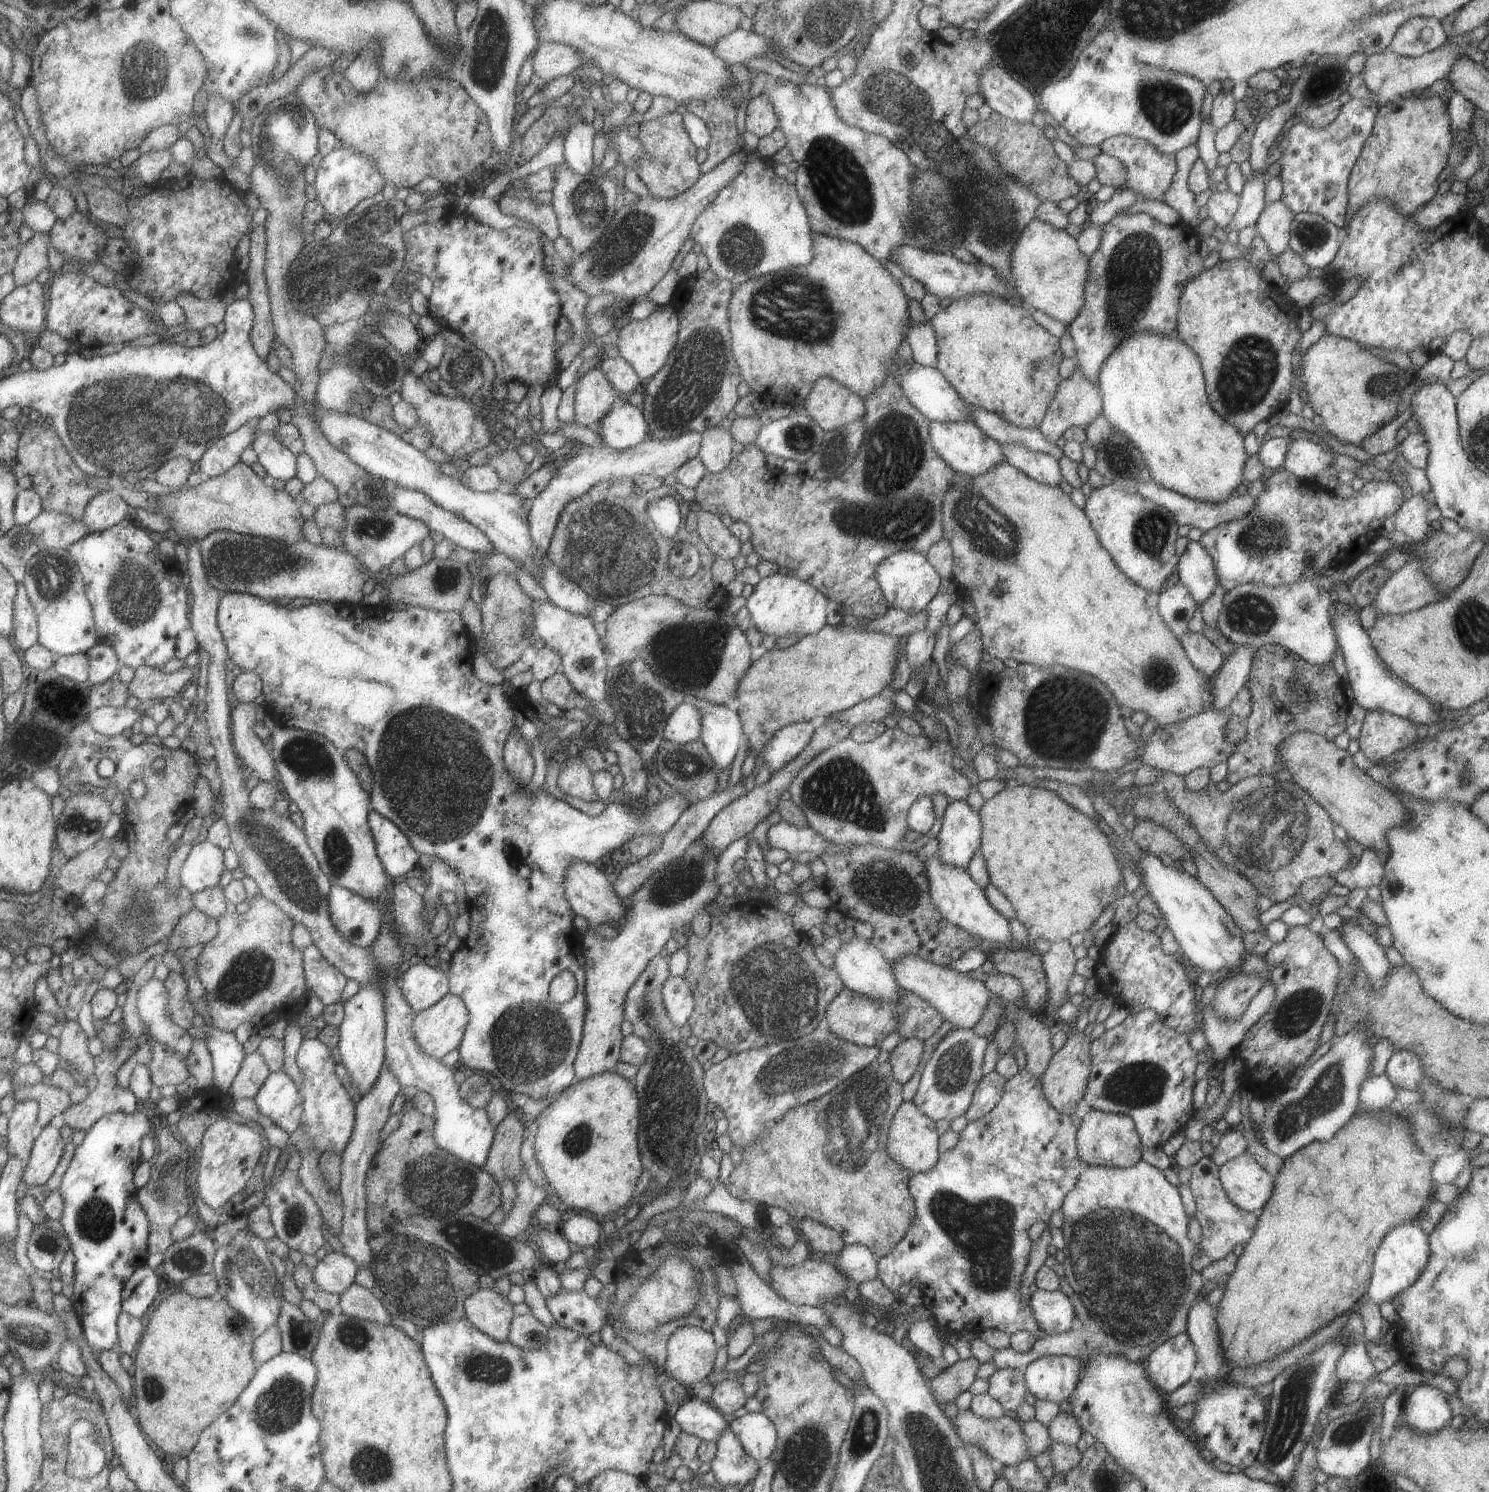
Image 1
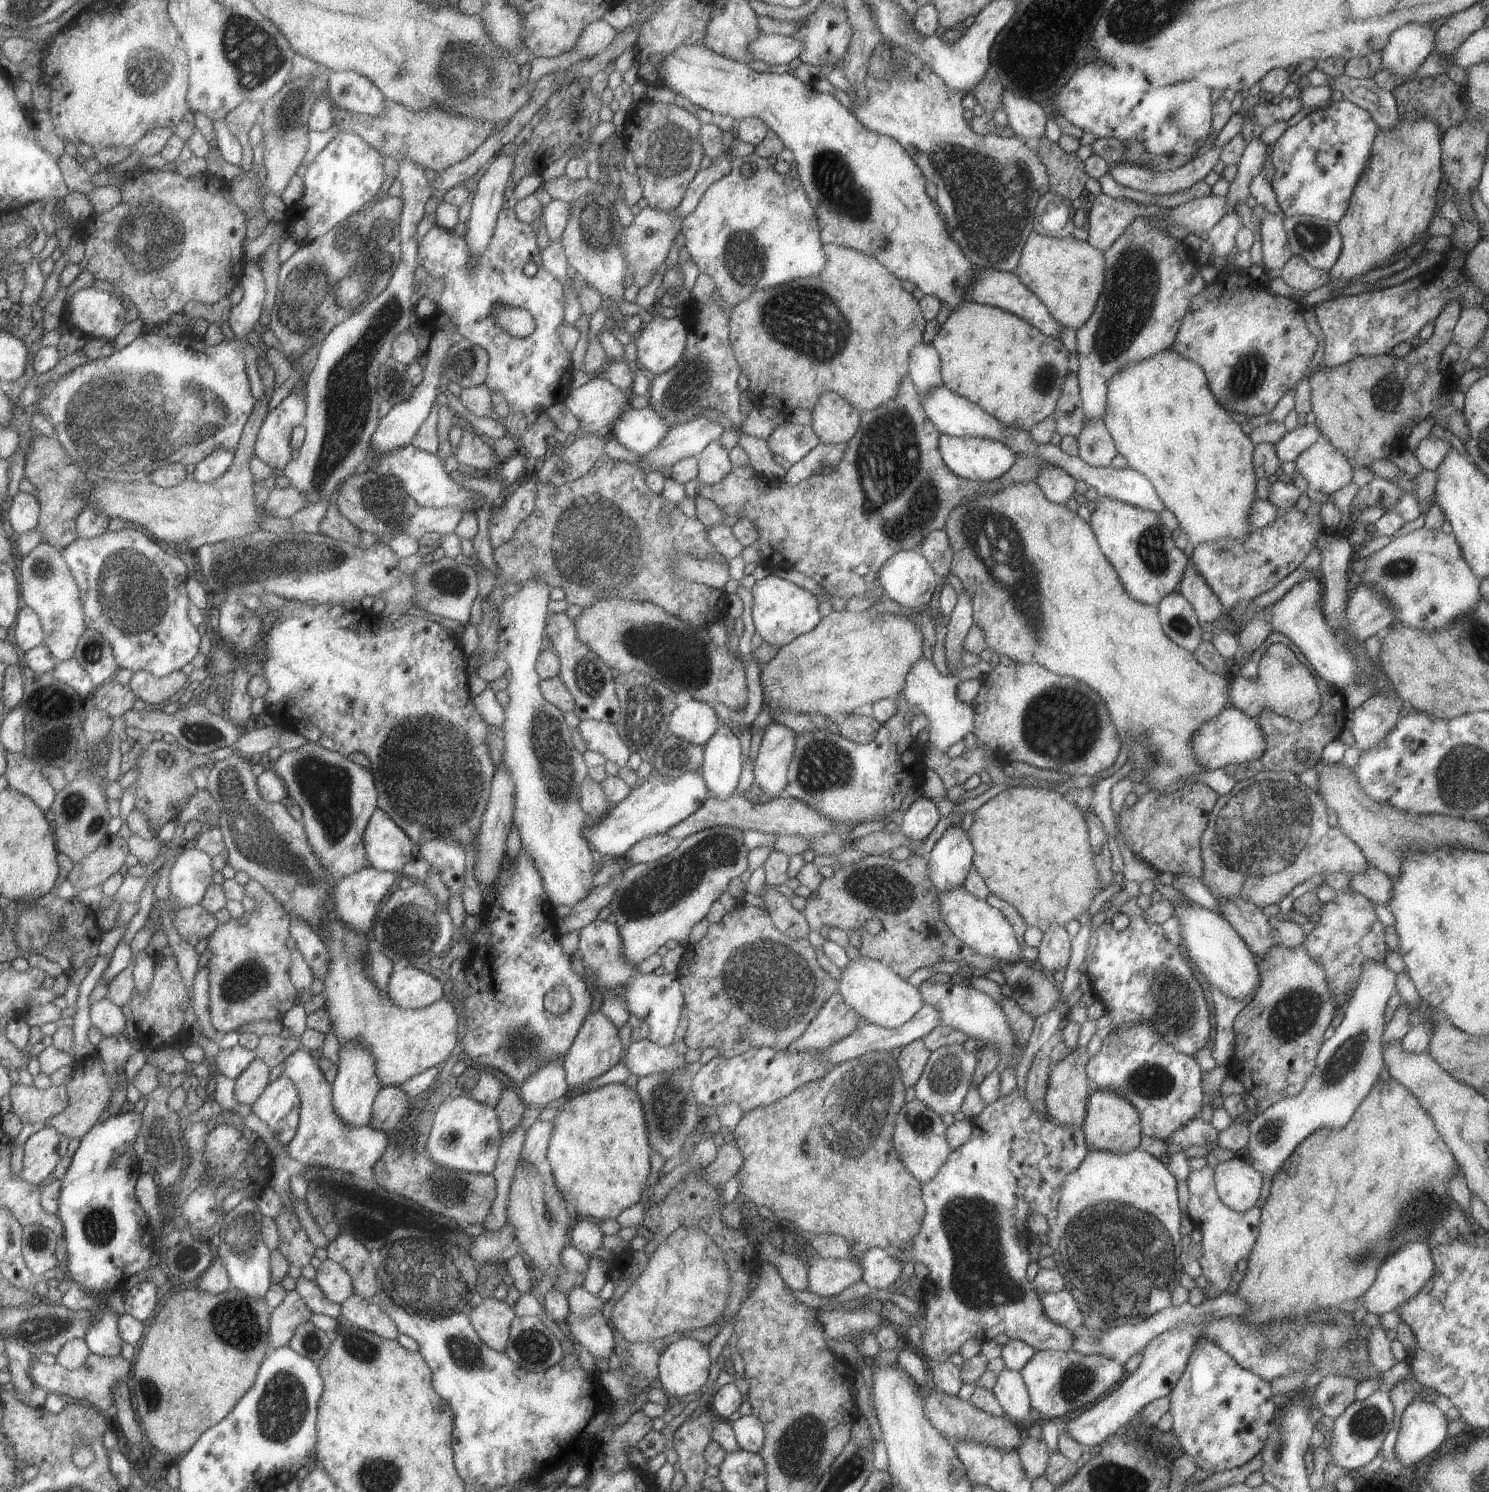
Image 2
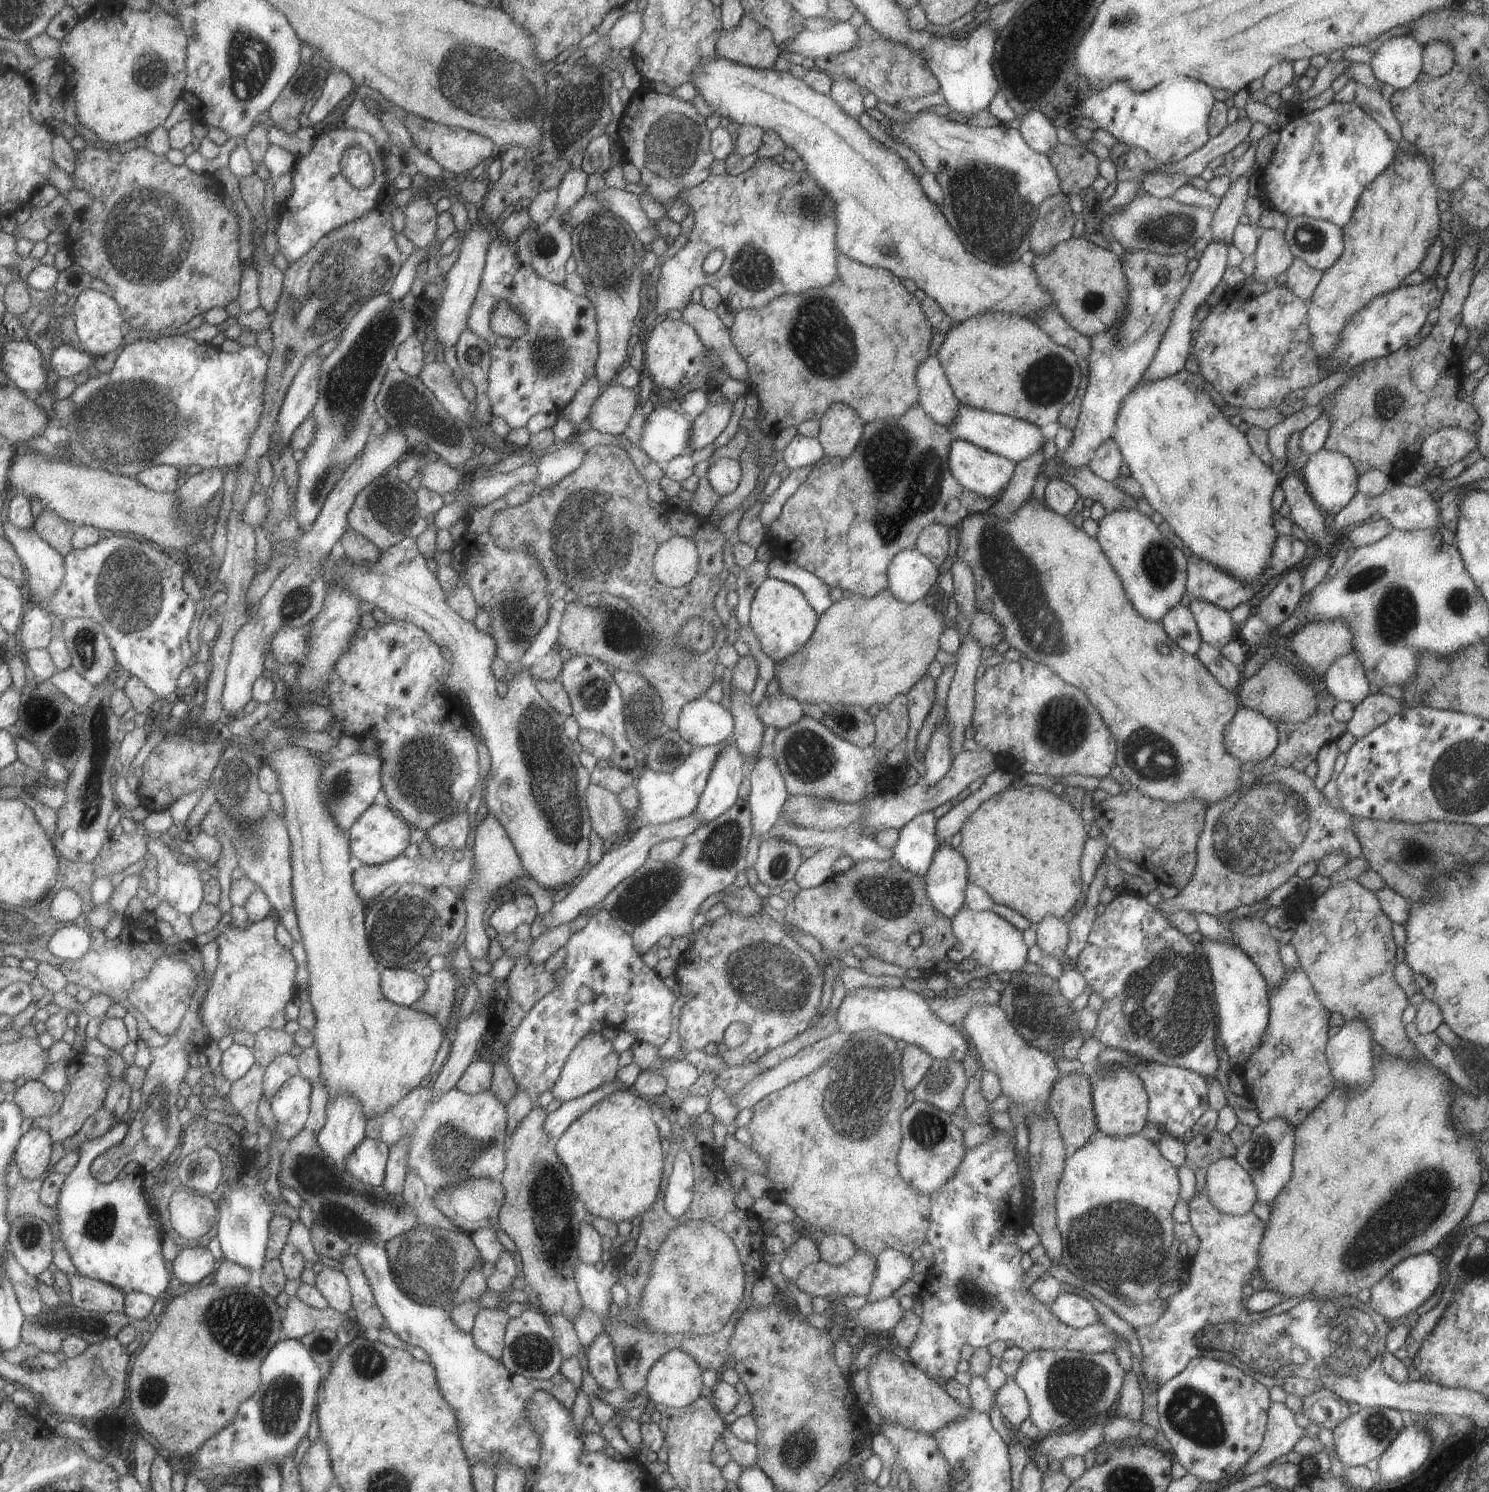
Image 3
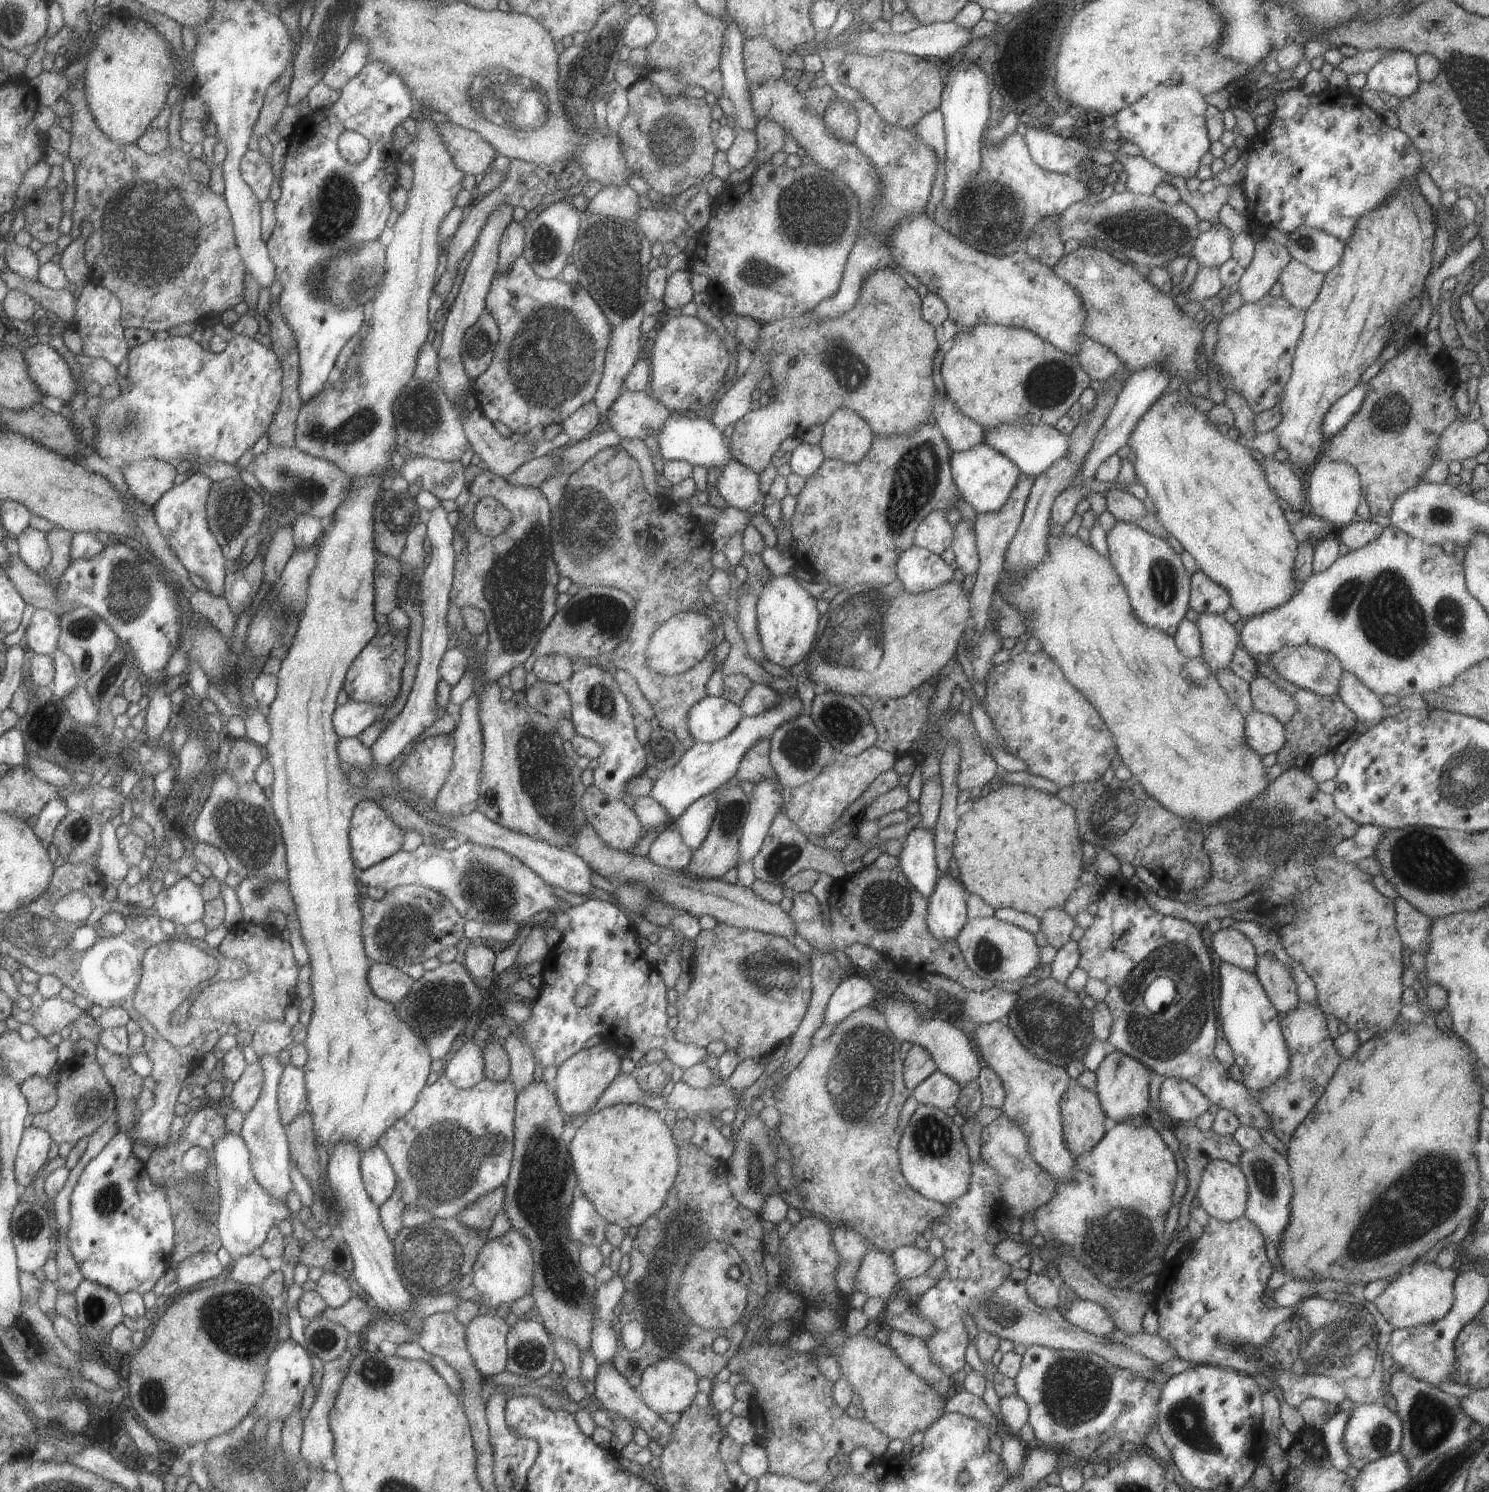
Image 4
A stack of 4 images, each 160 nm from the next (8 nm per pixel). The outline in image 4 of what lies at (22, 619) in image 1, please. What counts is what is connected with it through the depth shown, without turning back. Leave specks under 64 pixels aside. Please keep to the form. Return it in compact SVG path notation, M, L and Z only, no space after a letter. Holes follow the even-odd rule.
M52 610L34 611L23 639L31 653L52 655L59 648L61 621L61 616Z

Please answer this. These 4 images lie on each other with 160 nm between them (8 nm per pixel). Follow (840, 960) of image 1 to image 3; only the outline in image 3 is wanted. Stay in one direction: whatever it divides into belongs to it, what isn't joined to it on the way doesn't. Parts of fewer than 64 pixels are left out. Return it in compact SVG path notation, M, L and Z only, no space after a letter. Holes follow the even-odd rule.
M861 987L849 991L836 1009L837 1031L857 1034L859 1031L873 1030L892 1039L903 1040L912 1045L919 1045L932 1059L953 1059L961 1062L967 1052L967 1043L962 1031L955 1026L945 1024L937 1018L927 1006L923 993L899 988Z

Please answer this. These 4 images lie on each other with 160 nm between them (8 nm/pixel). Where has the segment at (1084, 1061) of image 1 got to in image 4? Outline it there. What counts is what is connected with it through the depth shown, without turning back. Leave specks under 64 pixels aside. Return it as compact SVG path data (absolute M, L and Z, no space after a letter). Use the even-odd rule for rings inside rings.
M1072 1082L1058 1103L1062 1116L1062 1137L1071 1156L1090 1151L1105 1134L1105 1116L1097 1095Z

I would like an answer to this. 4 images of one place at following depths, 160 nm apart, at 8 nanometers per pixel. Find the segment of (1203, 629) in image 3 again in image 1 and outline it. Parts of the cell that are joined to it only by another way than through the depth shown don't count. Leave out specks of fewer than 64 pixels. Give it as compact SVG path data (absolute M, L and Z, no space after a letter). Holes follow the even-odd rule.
M1190 541L1178 556L1174 580L1185 585L1196 604L1201 604L1213 592L1218 581L1213 559L1198 543Z

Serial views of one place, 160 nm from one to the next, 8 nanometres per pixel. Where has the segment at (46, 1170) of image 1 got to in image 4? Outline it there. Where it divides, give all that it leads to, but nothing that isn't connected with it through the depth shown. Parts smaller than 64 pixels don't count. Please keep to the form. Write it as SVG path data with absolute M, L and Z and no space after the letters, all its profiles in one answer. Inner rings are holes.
M32 1126L26 1128L16 1160L16 1177L22 1188L30 1186L50 1160L53 1141L47 1130Z

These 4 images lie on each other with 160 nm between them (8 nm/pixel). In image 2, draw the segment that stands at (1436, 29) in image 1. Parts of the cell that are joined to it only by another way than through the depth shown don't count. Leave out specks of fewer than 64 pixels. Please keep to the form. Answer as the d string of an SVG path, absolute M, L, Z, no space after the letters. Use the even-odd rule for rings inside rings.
M1405 23L1397 27L1381 50L1381 69L1397 75L1400 80L1406 80L1436 48L1435 33L1429 25L1423 23Z

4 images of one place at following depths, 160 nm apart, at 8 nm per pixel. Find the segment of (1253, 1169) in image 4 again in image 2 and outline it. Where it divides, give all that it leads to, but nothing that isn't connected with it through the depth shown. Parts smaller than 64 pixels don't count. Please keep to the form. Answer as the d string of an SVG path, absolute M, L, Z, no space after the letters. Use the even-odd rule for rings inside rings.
M1366 960L1350 994L1348 1006L1333 1035L1317 1051L1315 1066L1295 1096L1280 1098L1258 1115L1249 1117L1248 1155L1261 1176L1279 1178L1286 1158L1314 1130L1343 1128L1385 1068L1382 1053L1383 1008L1395 990L1395 973L1384 963Z

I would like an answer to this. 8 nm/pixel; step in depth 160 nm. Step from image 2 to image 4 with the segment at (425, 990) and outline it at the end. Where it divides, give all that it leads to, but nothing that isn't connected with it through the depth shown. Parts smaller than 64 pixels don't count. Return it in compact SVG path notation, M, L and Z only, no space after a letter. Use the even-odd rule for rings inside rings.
M372 963L367 970L371 992L392 1005L405 998L413 981L406 973L388 964Z

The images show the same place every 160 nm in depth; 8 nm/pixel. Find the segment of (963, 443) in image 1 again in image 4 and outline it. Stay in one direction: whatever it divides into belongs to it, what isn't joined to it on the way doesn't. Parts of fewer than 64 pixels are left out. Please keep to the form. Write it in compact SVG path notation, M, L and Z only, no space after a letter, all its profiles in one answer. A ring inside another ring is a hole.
M983 443L961 452L954 451L950 456L950 473L958 493L972 505L976 514L998 509L1006 501L1021 474L1011 460Z

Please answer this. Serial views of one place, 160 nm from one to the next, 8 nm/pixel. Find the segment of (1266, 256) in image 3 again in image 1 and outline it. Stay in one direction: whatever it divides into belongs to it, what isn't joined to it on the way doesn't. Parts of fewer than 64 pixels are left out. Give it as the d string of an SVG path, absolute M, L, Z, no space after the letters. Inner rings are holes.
M1278 199L1267 203L1254 222L1256 231L1267 245L1273 261L1288 246L1293 215L1287 205L1281 199Z

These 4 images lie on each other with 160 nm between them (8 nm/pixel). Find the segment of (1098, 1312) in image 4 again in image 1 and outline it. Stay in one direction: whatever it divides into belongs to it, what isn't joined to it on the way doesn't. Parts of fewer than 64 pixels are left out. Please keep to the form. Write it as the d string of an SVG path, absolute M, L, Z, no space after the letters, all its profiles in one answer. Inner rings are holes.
M1037 1289L1030 1294L1028 1305L1038 1328L1046 1334L1056 1335L1071 1328L1074 1310L1071 1301L1060 1289Z

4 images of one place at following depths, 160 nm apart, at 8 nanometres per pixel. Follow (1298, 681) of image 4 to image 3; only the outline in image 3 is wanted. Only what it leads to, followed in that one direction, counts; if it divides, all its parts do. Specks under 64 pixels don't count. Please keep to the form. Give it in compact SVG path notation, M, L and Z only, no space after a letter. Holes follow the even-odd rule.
M1345 619L1303 622L1291 633L1291 650L1321 678L1328 664L1354 650Z

